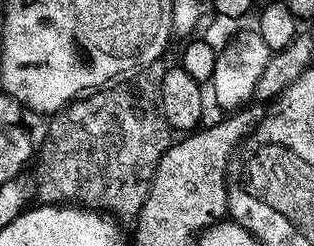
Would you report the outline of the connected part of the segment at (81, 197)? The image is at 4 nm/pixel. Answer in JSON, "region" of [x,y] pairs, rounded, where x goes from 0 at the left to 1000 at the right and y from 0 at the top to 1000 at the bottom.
{"region":[[[516,248],[481,252],[401,325],[287,370],[159,467],[153,496],[162,500],[150,512],[137,598],[127,610],[121,598],[118,654],[108,663],[105,789],[124,801],[127,825],[156,837],[248,837],[369,890],[417,894],[439,874],[468,809],[481,736],[494,728],[500,667],[551,573],[545,508],[513,455],[513,325],[525,325],[532,280]]]}

